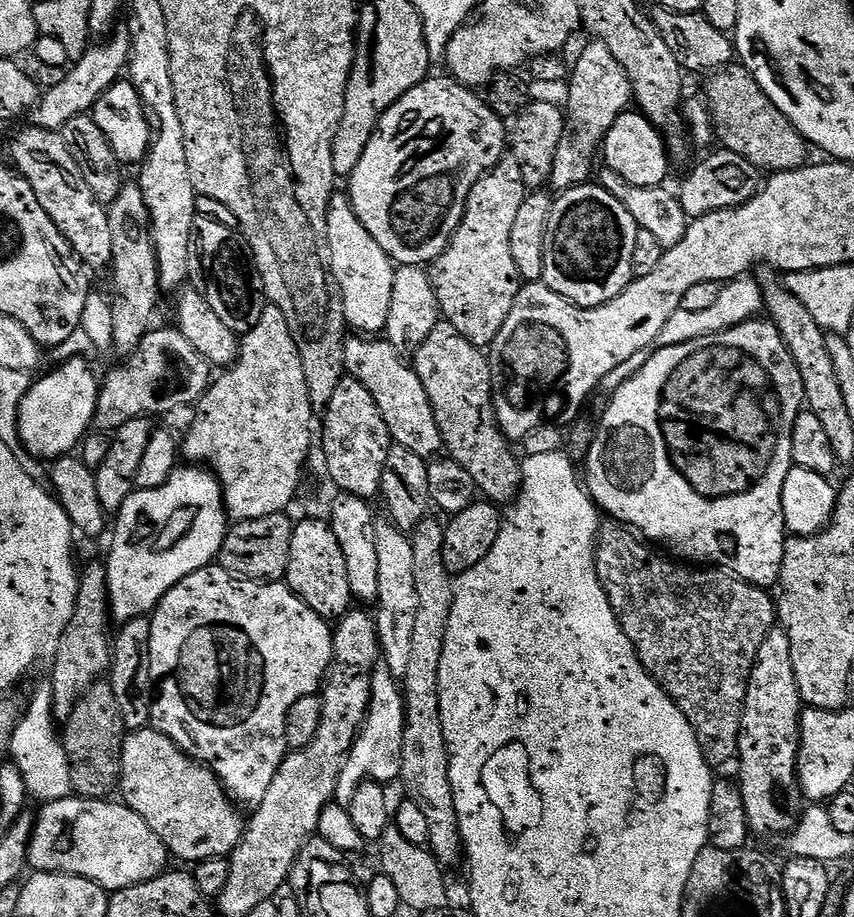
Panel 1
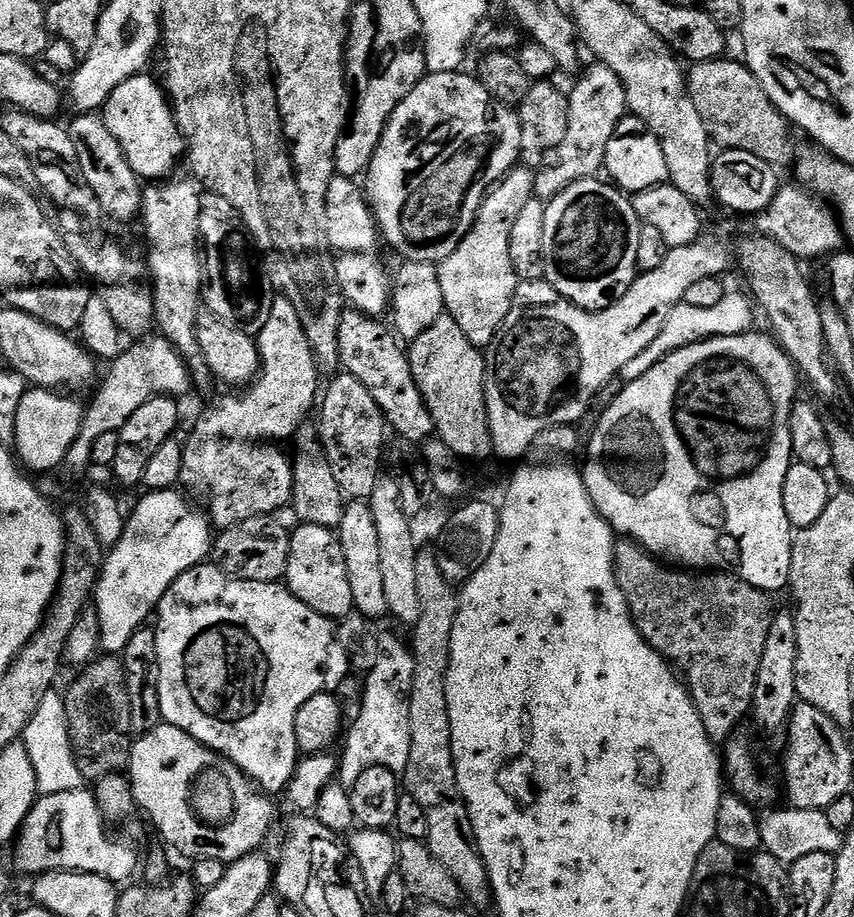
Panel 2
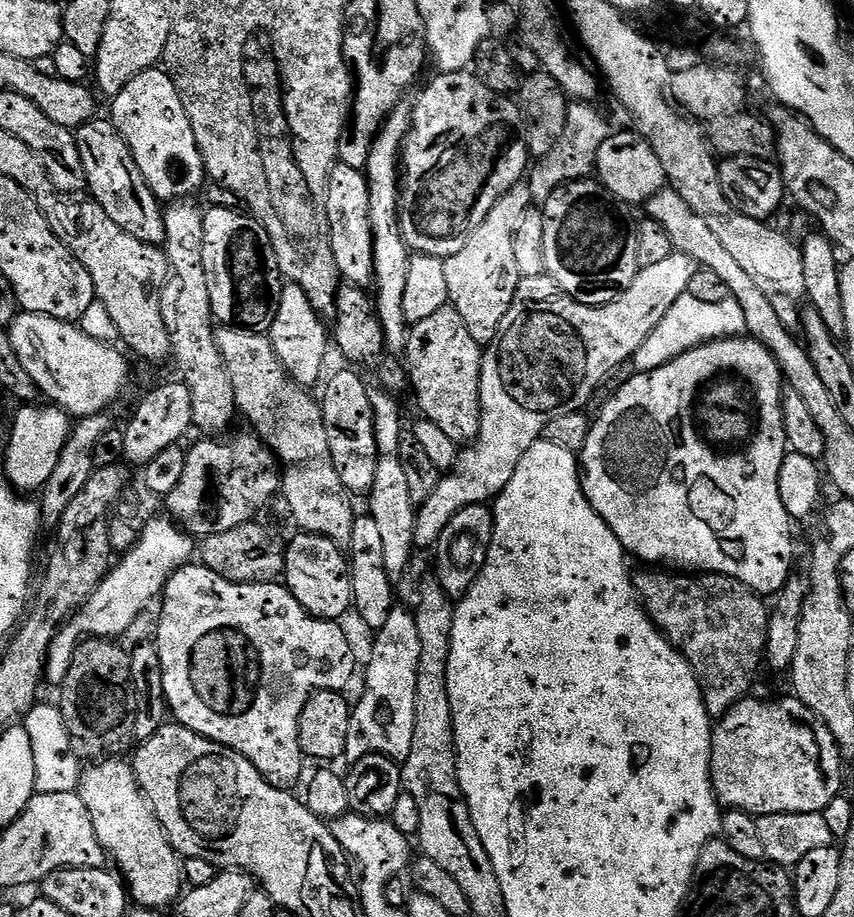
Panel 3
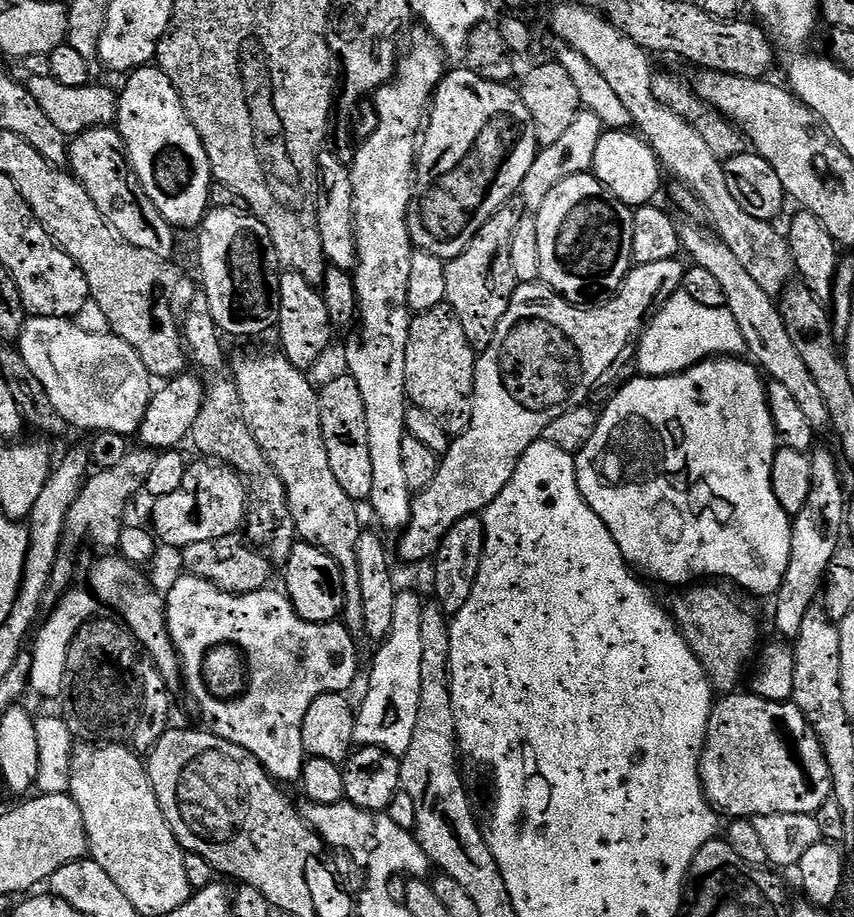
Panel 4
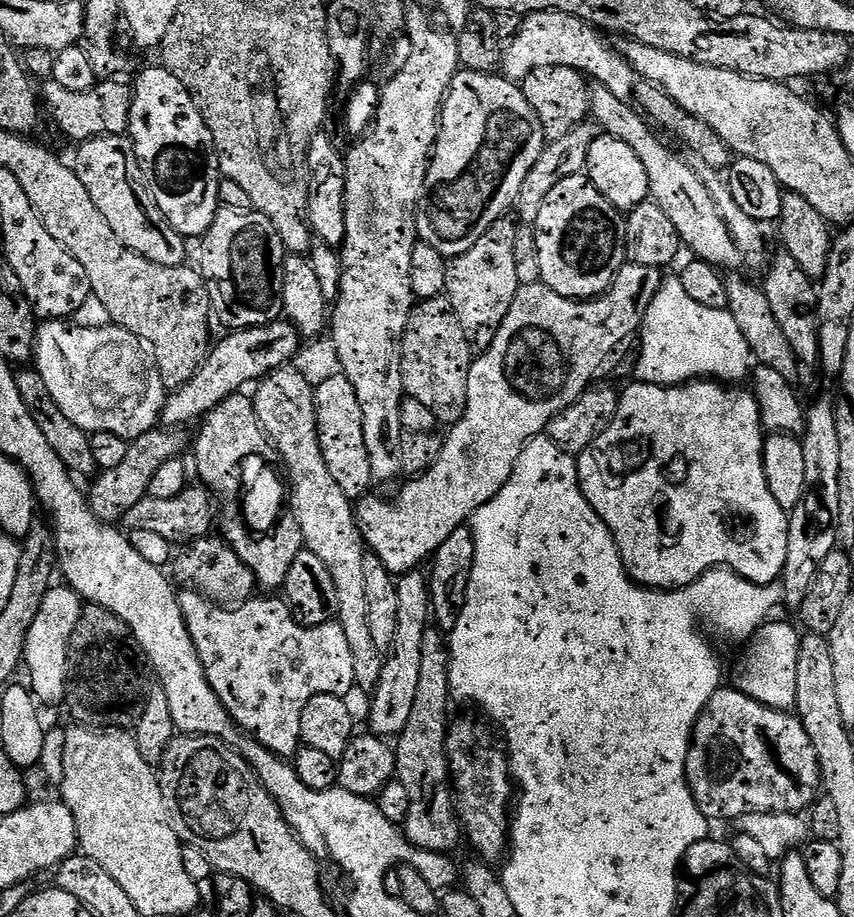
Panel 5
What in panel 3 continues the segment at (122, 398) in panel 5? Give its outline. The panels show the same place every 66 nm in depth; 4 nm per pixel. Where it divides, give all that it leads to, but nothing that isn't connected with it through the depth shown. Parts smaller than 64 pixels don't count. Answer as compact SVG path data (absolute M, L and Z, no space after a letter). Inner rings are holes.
M21 311L7 334L26 374L30 374L40 388L41 397L49 396L52 399L49 401L63 408L69 417L107 413L128 384L129 357L119 347L90 338L75 323Z

